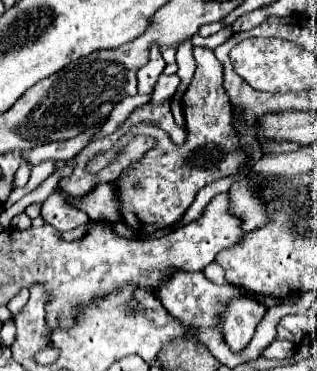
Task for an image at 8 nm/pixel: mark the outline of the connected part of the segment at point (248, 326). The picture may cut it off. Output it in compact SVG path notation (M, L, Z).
M244 295L232 297L226 303L224 311L220 313L220 331L232 353L238 353L250 343L254 329L264 317L264 313L266 313L266 305Z

